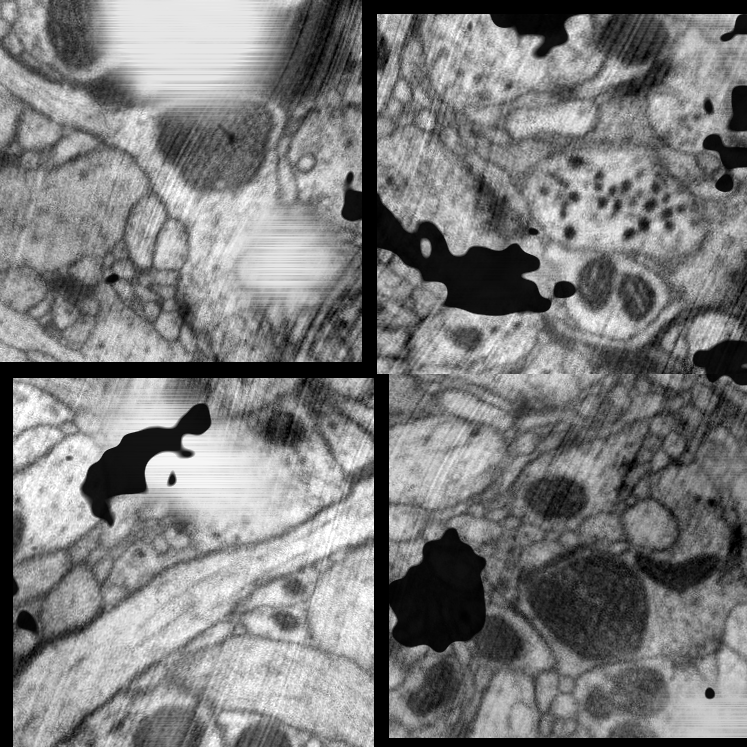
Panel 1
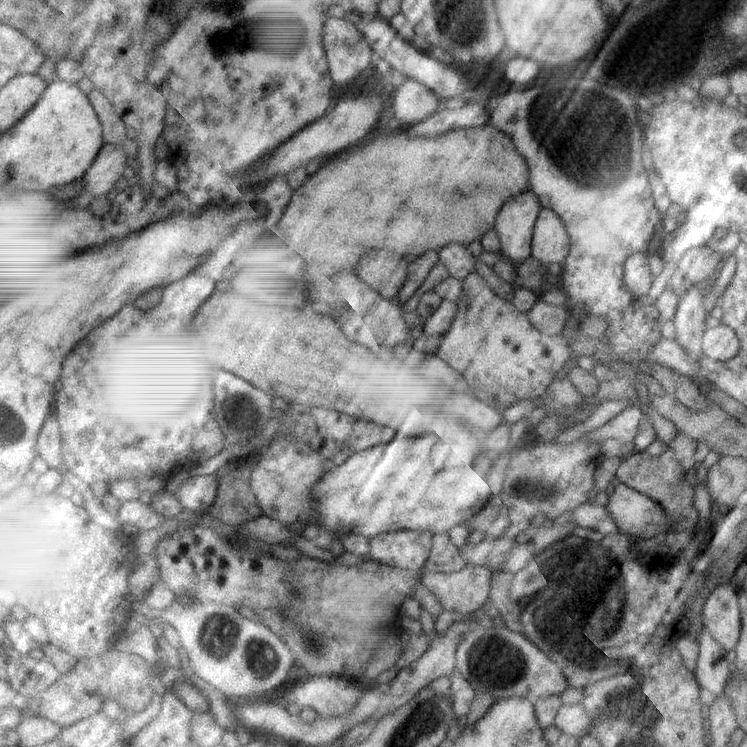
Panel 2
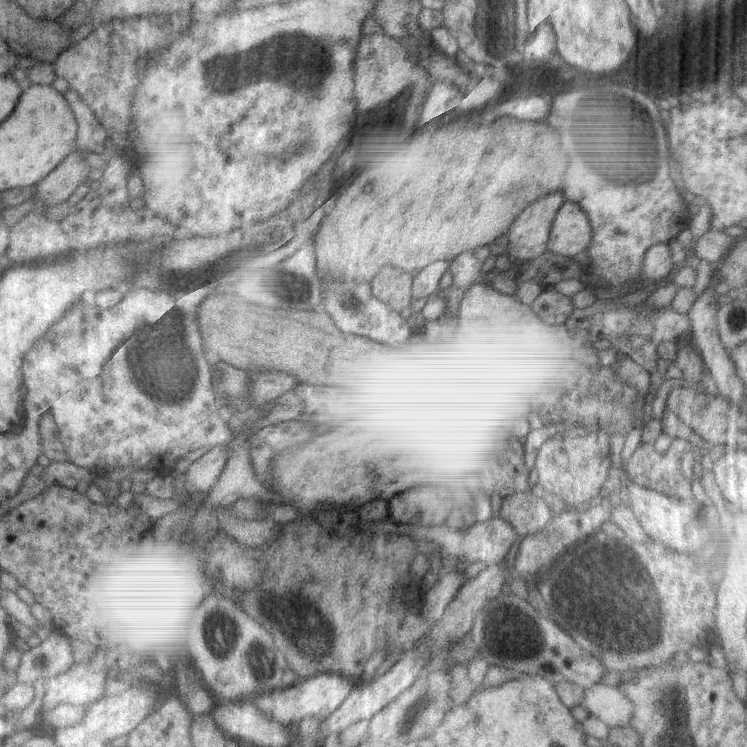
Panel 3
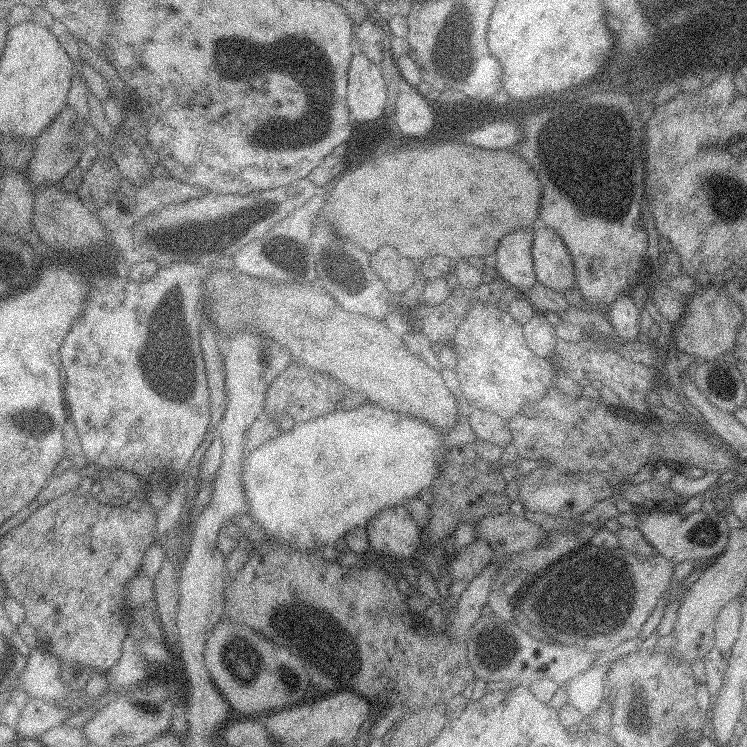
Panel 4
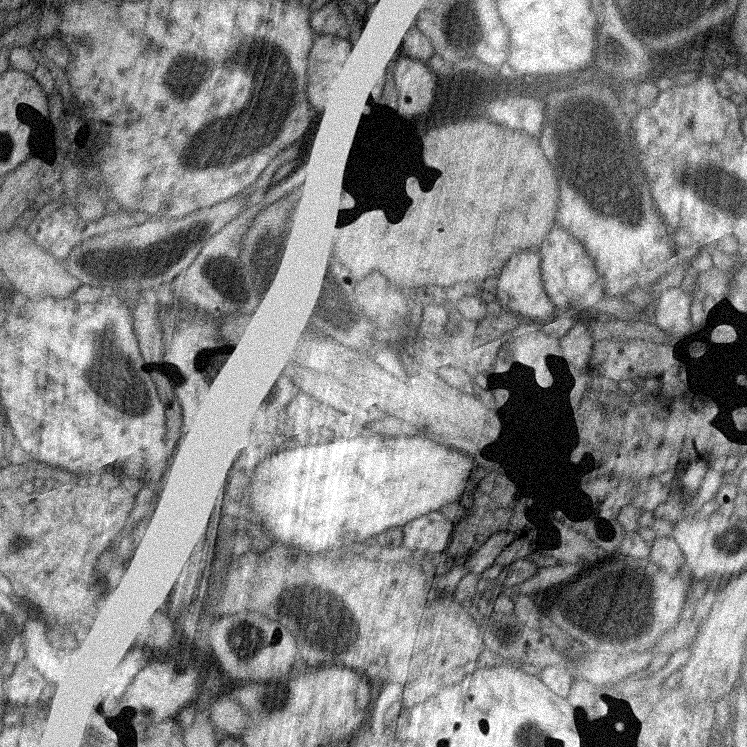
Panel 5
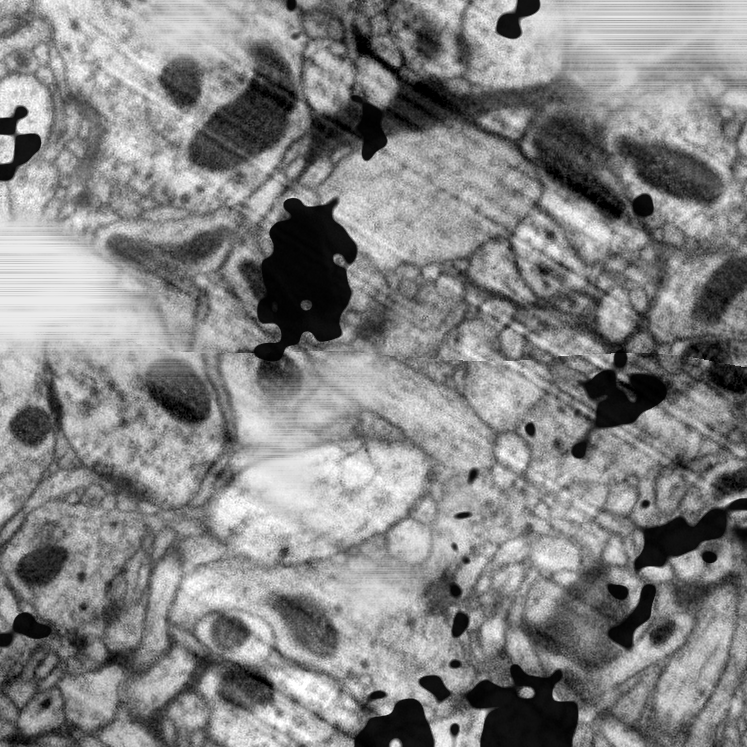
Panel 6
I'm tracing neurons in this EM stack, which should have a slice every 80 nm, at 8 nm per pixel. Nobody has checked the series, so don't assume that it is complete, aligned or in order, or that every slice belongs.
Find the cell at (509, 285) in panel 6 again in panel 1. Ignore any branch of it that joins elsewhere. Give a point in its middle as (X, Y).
(145, 220)

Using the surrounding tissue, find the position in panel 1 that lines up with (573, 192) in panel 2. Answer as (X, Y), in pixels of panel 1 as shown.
(194, 201)

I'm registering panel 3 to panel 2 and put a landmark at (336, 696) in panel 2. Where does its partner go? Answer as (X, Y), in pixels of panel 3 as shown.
(337, 691)

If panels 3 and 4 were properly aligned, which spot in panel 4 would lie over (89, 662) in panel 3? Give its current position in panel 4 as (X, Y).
(72, 682)

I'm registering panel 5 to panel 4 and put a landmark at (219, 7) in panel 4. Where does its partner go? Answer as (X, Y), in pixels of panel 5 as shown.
(181, 22)

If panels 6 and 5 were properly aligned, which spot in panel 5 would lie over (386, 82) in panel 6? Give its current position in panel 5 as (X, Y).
(414, 79)

